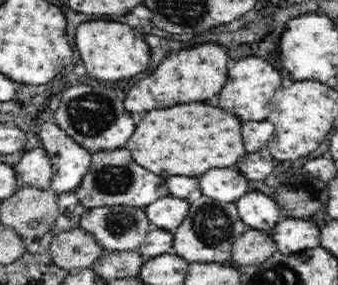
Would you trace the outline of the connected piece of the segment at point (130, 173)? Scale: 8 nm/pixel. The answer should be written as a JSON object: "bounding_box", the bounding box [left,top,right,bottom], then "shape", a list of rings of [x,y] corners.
{"bounding_box":[76,147,169,209],"shape":[[[124,147],[93,153],[90,171],[83,177],[76,194],[85,208],[126,205],[144,209],[158,198],[169,196],[169,190],[165,178],[138,165],[130,150]]]}

